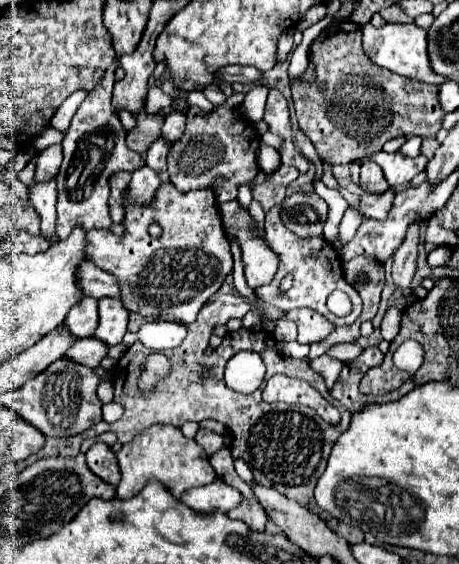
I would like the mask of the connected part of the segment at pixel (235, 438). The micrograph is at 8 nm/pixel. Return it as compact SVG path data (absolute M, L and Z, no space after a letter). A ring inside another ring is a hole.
M218 295L212 301L208 301L200 313L198 319L194 323L188 325L188 337L182 341L180 347L176 349L168 349L166 355L172 361L172 377L166 379L166 385L156 387L156 395L142 395L136 387L136 379L140 375L140 367L142 367L142 359L148 357L152 353L152 349L144 347L142 341L136 341L132 347L128 347L126 355L118 361L118 371L114 373L114 401L120 403L124 407L124 415L116 421L116 423L106 423L100 421L98 425L92 425L90 429L86 429L86 433L74 435L74 437L48 437L46 445L32 455L30 459L18 463L18 469L32 465L34 461L42 459L42 457L56 457L56 455L64 455L64 457L76 457L80 453L80 445L84 439L88 437L96 437L104 431L114 431L118 435L120 443L128 443L134 435L142 433L144 429L148 429L150 425L156 423L170 423L174 427L182 427L186 421L196 421L200 423L202 419L218 419L220 423L226 425L226 429L232 435L232 457L234 459L244 459L246 465L252 469L254 479L270 489L276 489L278 493L282 493L284 497L298 501L302 507L314 511L316 515L320 515L324 519L324 523L338 533L340 537L344 537L350 545L354 543L362 543L364 541L364 533L358 529L352 529L340 521L336 521L332 515L324 513L322 509L316 507L314 501L314 485L316 481L322 477L324 469L326 469L326 461L330 455L332 445L336 443L336 439L340 437L340 433L348 427L348 419L350 417L342 417L338 425L330 425L326 423L320 415L316 415L310 409L298 409L296 405L286 405L286 403L266 403L262 399L262 385L258 387L258 391L242 395L236 393L232 389L218 389L218 381L224 381L224 365L226 361L236 355L242 349L258 349L258 355L264 359L264 363L268 365L266 377L264 381L268 381L272 375L276 373L288 373L288 377L298 377L308 381L310 385L314 385L320 393L324 393L324 397L330 397L330 391L324 385L324 377L316 371L312 371L310 365L306 365L304 359L292 359L292 357L284 357L278 347L276 341L272 339L272 335L258 331L258 335L254 331L248 329L238 329L234 333L228 333L222 341L222 345L218 349L214 349L214 353L210 357L204 355L206 347L208 347L208 337L212 335L214 327L218 323L226 323L226 319L232 317L240 317L246 315L246 311L250 309L250 305L238 297L238 295ZM206 359L206 365L210 367L210 377L204 377L200 371L202 361Z

